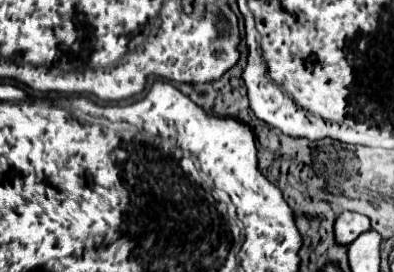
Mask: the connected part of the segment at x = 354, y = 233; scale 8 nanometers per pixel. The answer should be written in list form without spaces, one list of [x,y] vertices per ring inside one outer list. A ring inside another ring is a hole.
[[[343,211],[337,221],[335,221],[335,241],[339,245],[351,245],[361,233],[369,231],[369,217],[353,213],[353,211]]]

